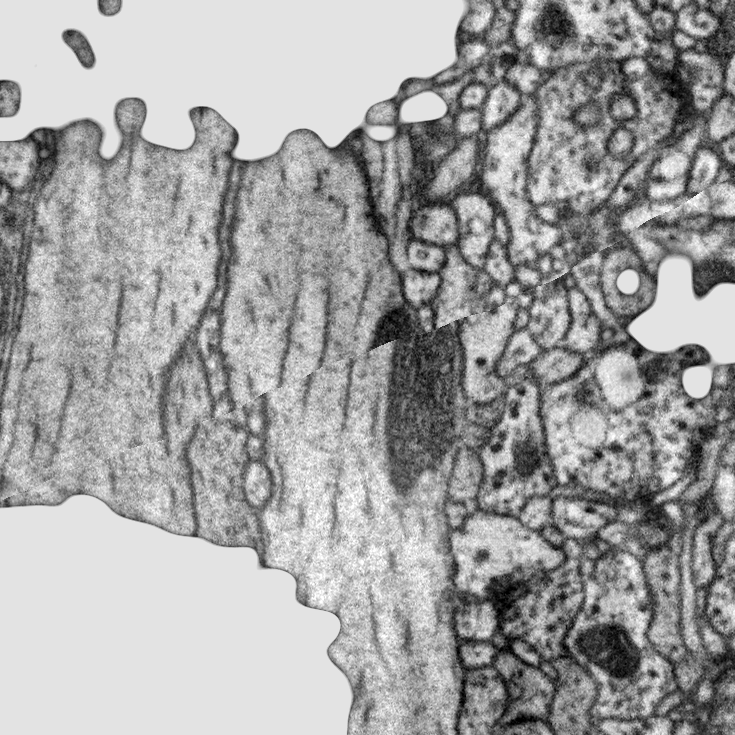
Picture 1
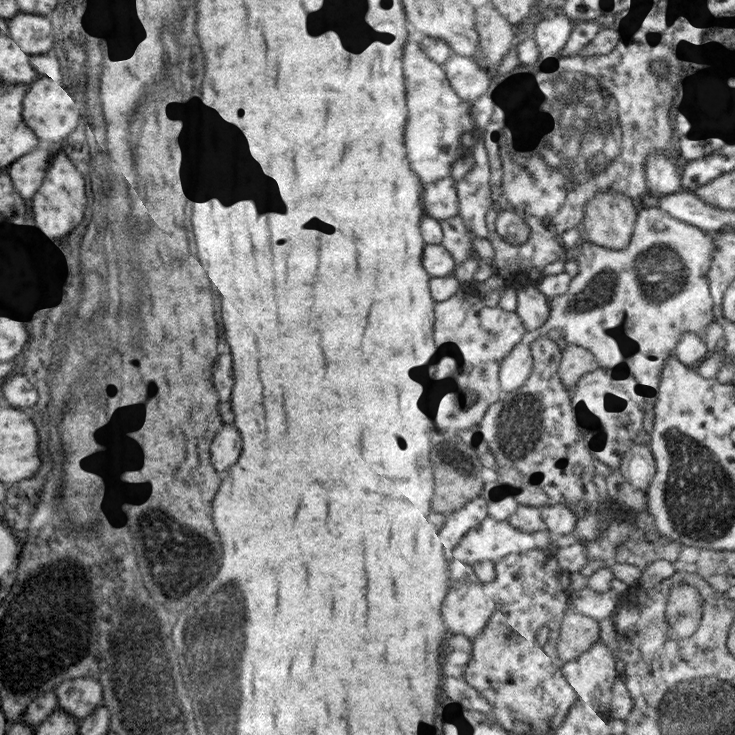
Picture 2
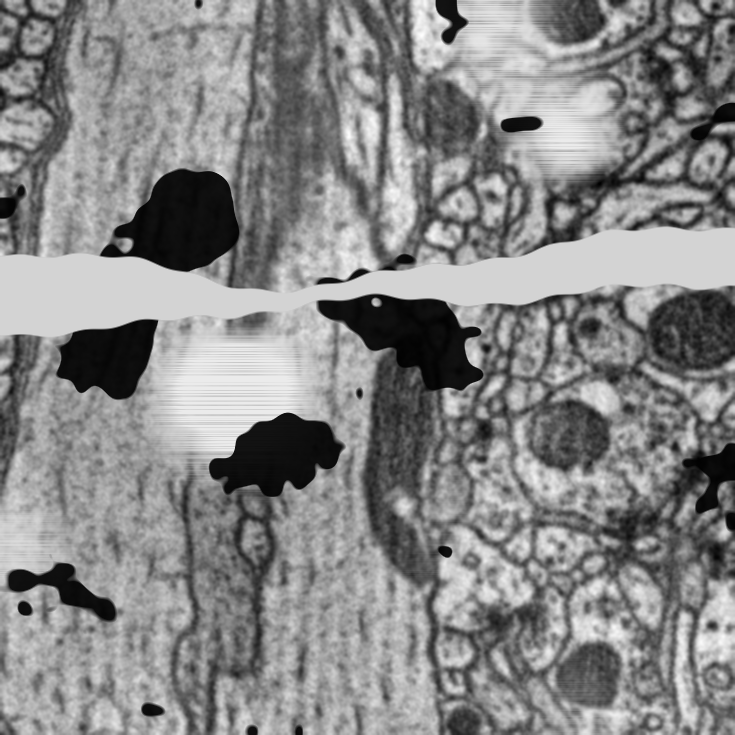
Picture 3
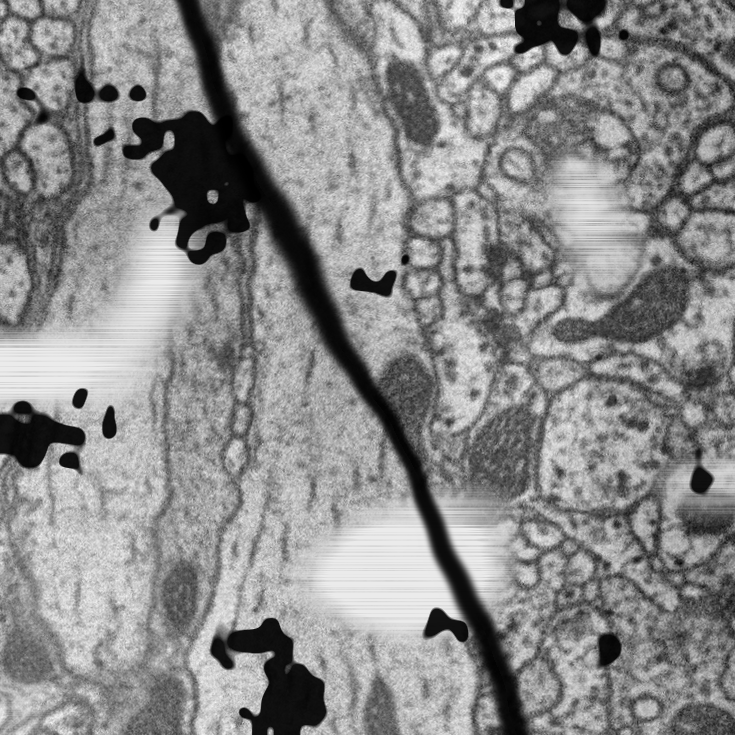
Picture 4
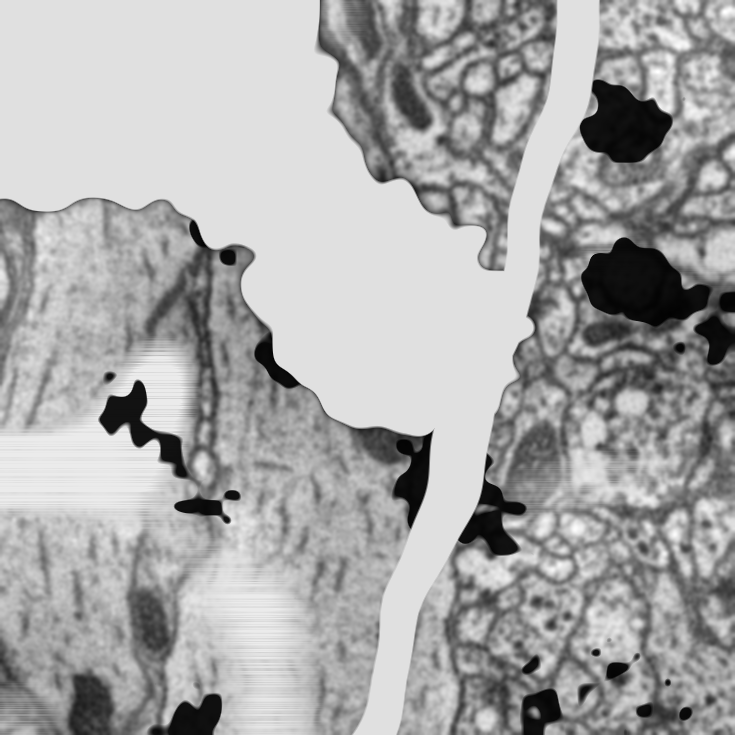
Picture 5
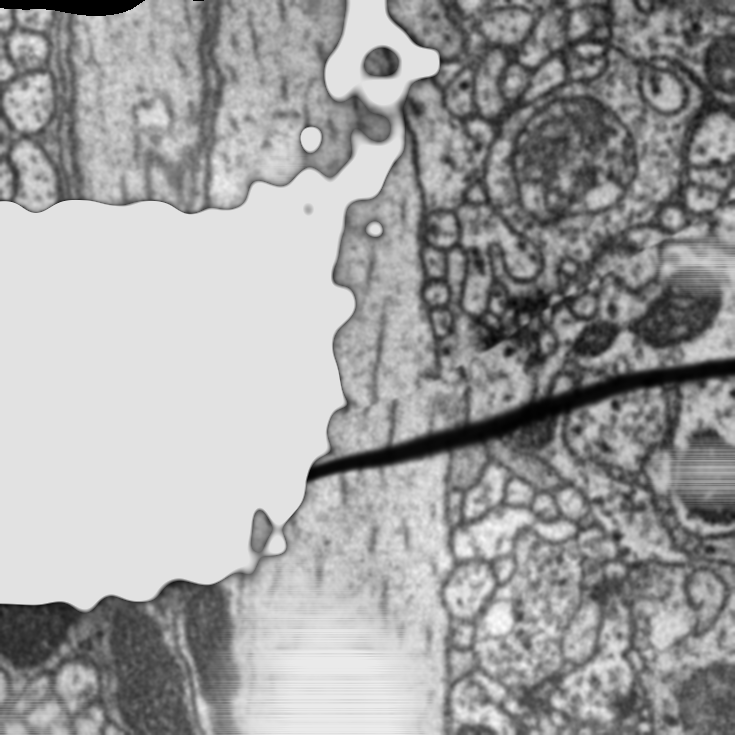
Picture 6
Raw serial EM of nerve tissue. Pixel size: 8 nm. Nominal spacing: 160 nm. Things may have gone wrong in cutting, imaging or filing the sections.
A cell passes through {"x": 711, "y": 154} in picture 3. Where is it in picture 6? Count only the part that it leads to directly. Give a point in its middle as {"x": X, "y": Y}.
{"x": 717, "y": 139}

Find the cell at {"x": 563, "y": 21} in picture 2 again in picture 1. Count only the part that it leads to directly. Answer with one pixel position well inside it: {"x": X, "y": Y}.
{"x": 505, "y": 181}

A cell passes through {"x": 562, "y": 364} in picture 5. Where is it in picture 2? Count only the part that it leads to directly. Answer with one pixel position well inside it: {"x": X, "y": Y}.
{"x": 577, "y": 362}

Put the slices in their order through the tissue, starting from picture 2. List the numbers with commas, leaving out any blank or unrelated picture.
2, 6, 4, 5, 1, 3

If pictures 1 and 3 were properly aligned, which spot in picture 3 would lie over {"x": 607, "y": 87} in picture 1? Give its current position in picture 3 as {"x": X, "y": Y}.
{"x": 621, "y": 65}

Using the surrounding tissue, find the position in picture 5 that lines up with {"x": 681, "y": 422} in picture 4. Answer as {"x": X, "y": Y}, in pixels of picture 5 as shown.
{"x": 705, "y": 422}

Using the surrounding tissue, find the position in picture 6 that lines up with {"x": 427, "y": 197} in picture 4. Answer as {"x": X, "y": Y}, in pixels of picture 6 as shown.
{"x": 435, "y": 209}

